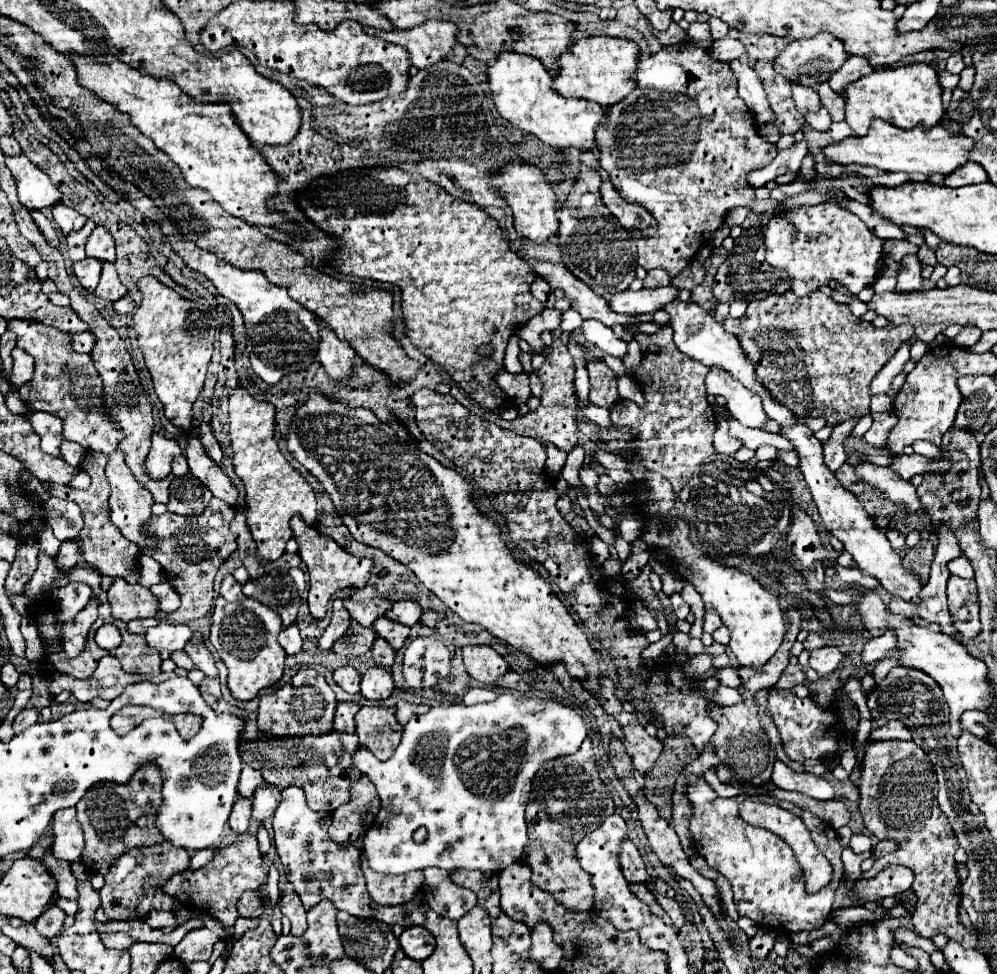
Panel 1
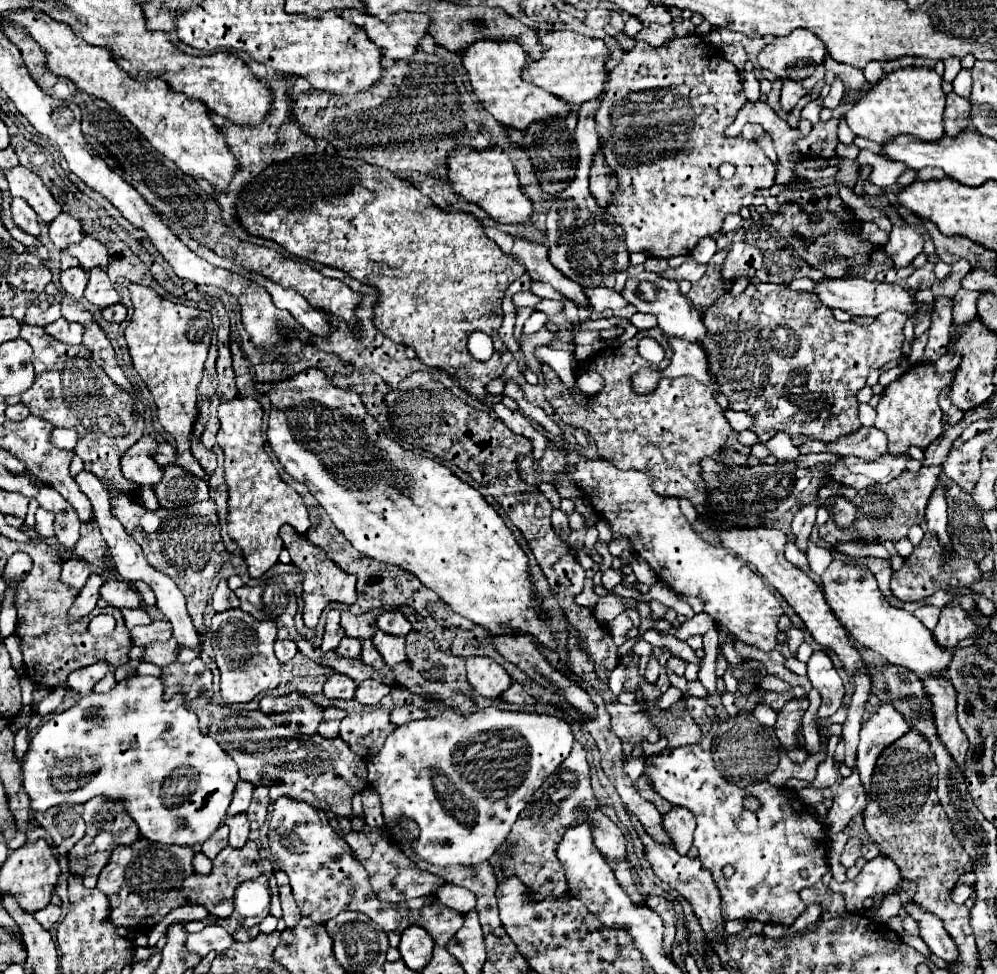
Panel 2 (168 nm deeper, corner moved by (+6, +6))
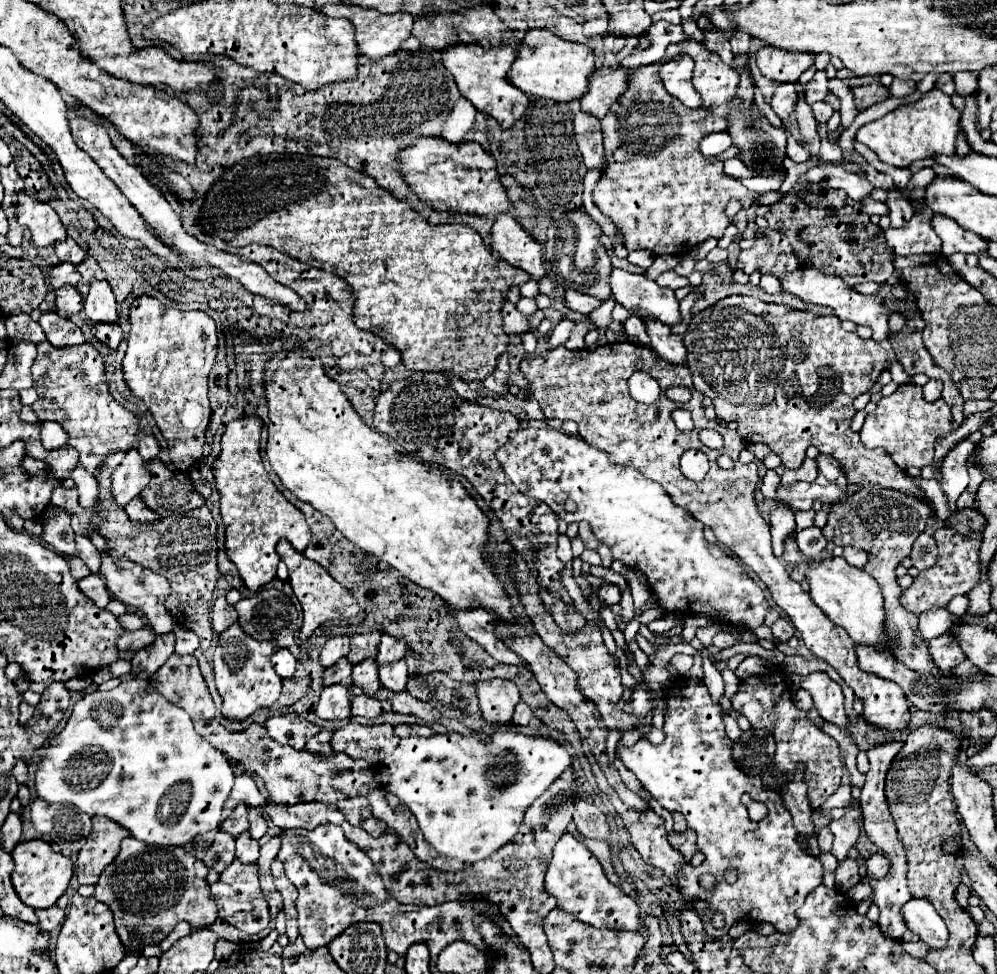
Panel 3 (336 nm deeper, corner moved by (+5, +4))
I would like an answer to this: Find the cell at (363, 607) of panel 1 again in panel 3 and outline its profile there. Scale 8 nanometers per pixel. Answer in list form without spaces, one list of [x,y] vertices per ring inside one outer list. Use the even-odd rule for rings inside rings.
[[[367,632],[367,634],[353,634],[351,636],[351,652],[347,658],[357,664],[365,658],[375,658],[377,656],[377,640],[381,632]]]

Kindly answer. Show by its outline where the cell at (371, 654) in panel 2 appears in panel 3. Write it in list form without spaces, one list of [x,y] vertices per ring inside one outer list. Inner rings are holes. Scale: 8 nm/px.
[[[367,658],[359,664],[353,666],[353,676],[351,676],[353,684],[361,686],[365,690],[365,694],[373,696],[377,692],[379,684],[379,674],[377,674],[377,662],[373,658]]]

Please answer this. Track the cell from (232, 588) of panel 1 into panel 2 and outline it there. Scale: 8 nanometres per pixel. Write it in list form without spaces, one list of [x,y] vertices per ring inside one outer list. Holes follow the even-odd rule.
[[[220,580],[216,592],[212,594],[212,608],[214,608],[214,612],[224,612],[228,608],[238,608],[238,606],[240,606],[238,596],[228,588],[226,580]]]

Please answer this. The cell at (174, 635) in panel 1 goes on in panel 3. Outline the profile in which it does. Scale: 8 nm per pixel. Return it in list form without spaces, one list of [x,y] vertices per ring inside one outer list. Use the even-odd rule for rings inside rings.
[[[151,628],[133,630],[133,632],[125,632],[121,636],[121,640],[117,640],[117,648],[119,650],[133,650],[133,652],[137,652],[141,648],[147,648],[155,640],[157,640],[157,634]]]

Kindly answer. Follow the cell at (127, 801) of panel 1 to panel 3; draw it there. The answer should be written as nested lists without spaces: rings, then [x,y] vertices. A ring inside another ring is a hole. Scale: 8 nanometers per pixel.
[[[93,816],[93,830],[79,850],[75,860],[75,874],[79,884],[97,884],[101,872],[119,854],[119,844],[123,838],[131,836],[125,828],[105,816]]]

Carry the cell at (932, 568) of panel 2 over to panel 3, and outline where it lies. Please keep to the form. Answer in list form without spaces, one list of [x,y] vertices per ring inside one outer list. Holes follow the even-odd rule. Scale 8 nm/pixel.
[[[939,528],[935,530],[933,538],[937,540],[937,550],[939,550],[937,564],[919,572],[913,584],[901,592],[901,606],[917,616],[931,606],[947,606],[953,596],[969,592],[979,584],[981,575],[981,562],[979,562],[981,534],[967,538],[967,536],[953,534],[953,530],[949,528]]]

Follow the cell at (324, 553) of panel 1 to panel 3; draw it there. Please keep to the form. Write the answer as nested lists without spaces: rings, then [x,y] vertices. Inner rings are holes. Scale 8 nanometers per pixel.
[[[285,538],[279,540],[277,554],[287,564],[287,568],[289,568],[289,582],[293,586],[293,592],[295,592],[297,600],[303,606],[303,626],[301,626],[301,634],[299,634],[301,640],[307,640],[313,634],[313,630],[317,626],[321,626],[323,622],[327,622],[327,620],[345,620],[345,618],[357,616],[359,604],[357,604],[355,596],[347,588],[343,588],[335,578],[331,578],[329,572],[321,564],[317,564],[313,560],[307,560]]]

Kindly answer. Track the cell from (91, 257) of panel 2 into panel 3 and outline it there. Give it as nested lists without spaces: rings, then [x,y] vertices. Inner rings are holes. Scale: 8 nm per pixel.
[[[85,256],[85,260],[77,266],[79,274],[81,274],[81,282],[77,284],[79,292],[85,296],[87,292],[87,286],[91,282],[91,278],[97,278],[97,280],[105,280],[105,272],[101,270],[101,266],[97,264],[97,260],[93,256]]]

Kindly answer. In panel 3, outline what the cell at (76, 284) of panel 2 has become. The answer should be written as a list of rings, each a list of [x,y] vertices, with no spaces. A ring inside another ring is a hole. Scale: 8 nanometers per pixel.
[[[65,284],[59,290],[55,290],[55,310],[59,316],[69,318],[71,314],[77,314],[79,310],[83,310],[83,296],[75,286]]]

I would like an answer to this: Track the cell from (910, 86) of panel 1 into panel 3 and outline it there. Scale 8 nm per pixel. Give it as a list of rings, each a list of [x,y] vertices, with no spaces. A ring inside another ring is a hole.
[[[931,88],[919,100],[901,104],[883,118],[863,124],[857,130],[855,140],[869,146],[885,164],[905,168],[915,160],[929,158],[933,154],[953,154],[959,130],[959,116],[961,114],[953,108],[951,98],[943,94],[939,88]]]

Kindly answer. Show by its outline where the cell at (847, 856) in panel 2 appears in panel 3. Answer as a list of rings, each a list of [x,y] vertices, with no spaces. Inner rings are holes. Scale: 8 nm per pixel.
[[[847,856],[843,862],[839,862],[839,868],[835,870],[835,888],[839,892],[849,890],[853,884],[859,882],[859,872],[857,872],[859,864],[855,858]]]

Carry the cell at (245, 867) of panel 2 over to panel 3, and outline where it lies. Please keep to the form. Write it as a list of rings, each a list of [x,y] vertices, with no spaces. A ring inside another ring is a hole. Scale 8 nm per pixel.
[[[237,858],[225,872],[219,874],[219,880],[209,886],[209,892],[219,908],[219,918],[233,924],[235,928],[243,930],[245,934],[257,934],[269,924],[269,908],[261,896],[259,878],[257,878],[257,864],[243,864]]]

